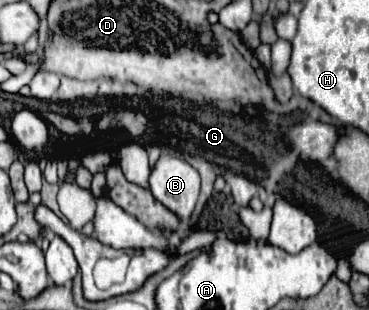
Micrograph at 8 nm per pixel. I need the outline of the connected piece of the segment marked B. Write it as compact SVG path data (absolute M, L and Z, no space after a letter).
M162 154L150 172L150 192L168 210L178 214L182 220L190 218L198 194L200 194L200 174L186 160Z

